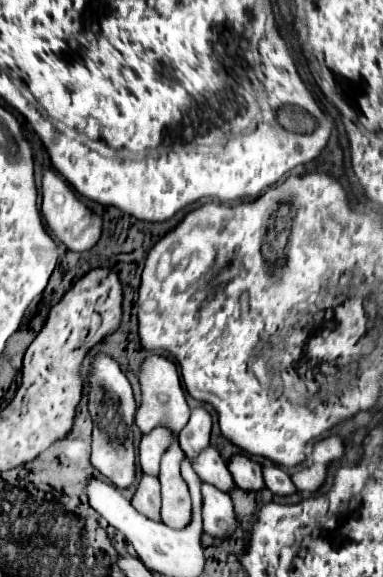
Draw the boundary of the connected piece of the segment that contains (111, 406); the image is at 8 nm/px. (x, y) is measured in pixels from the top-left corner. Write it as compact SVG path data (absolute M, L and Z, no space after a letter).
M95 355L91 361L91 373L87 377L89 385L89 413L93 419L93 443L91 443L91 463L93 467L103 473L111 483L125 489L133 483L135 477L135 453L133 453L133 417L137 403L133 399L131 385L123 371L119 369L119 363L111 359L109 355Z

